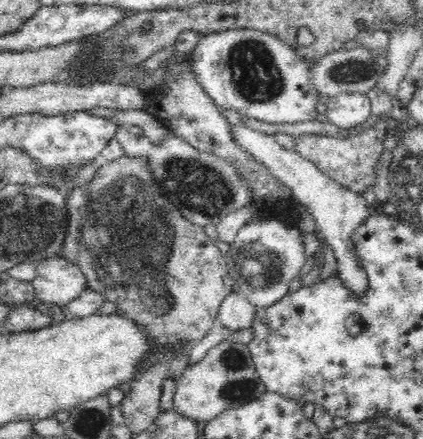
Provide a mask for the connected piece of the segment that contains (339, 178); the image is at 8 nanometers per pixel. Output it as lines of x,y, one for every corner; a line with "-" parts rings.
376,121
376,129
370,127
364,130
362,135
354,137
333,137
324,134
304,134
294,138
293,149
300,153
308,161
312,161
318,170
325,173
328,177
343,185
346,189
351,189
354,193
362,195
368,189
376,185
378,177
378,165
382,165
382,155
386,153
384,141
386,135
380,133
382,121

